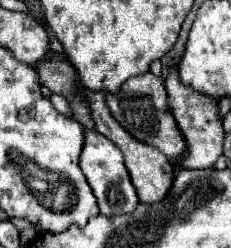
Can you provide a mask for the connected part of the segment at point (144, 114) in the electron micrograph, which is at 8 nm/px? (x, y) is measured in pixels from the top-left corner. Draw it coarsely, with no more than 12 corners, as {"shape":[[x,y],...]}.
{"shape":[[151,72],[107,94],[113,118],[169,160],[185,140]]}

